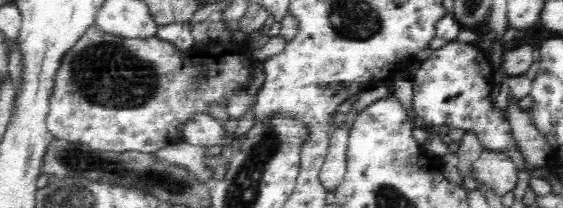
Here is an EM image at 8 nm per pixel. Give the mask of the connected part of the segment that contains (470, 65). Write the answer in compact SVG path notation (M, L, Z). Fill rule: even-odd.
M458 40L444 44L430 58L420 62L412 84L414 112L431 126L439 128L449 124L464 132L474 132L484 149L509 154L518 172L529 167L512 137L509 120L490 97L494 86L493 70L482 48Z

